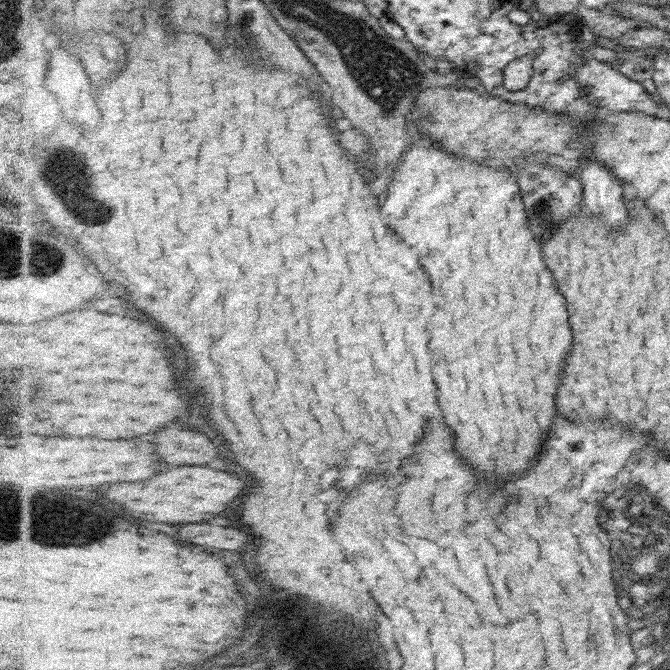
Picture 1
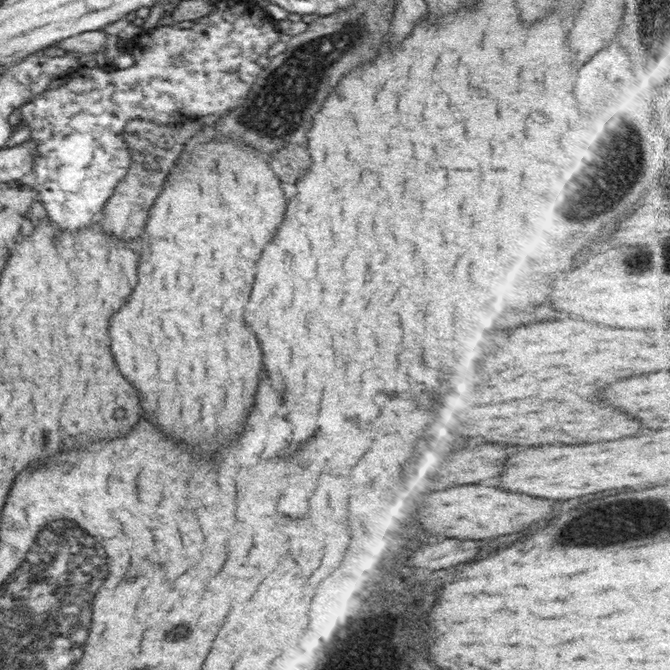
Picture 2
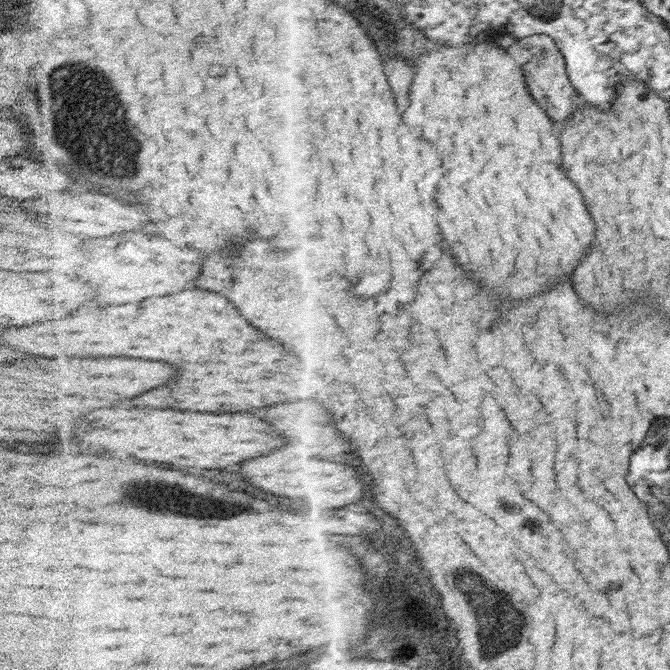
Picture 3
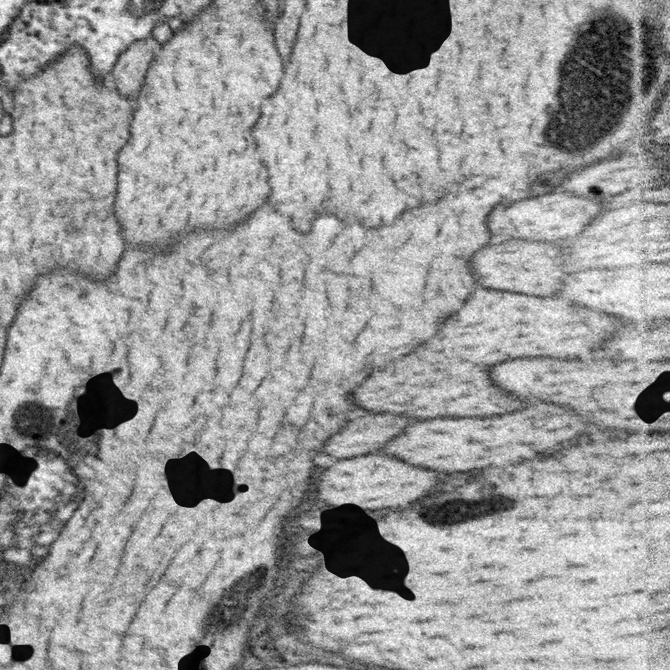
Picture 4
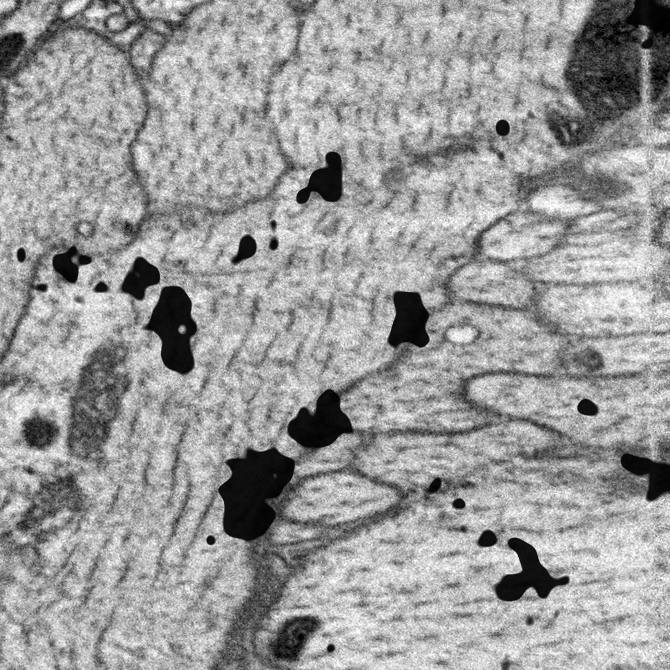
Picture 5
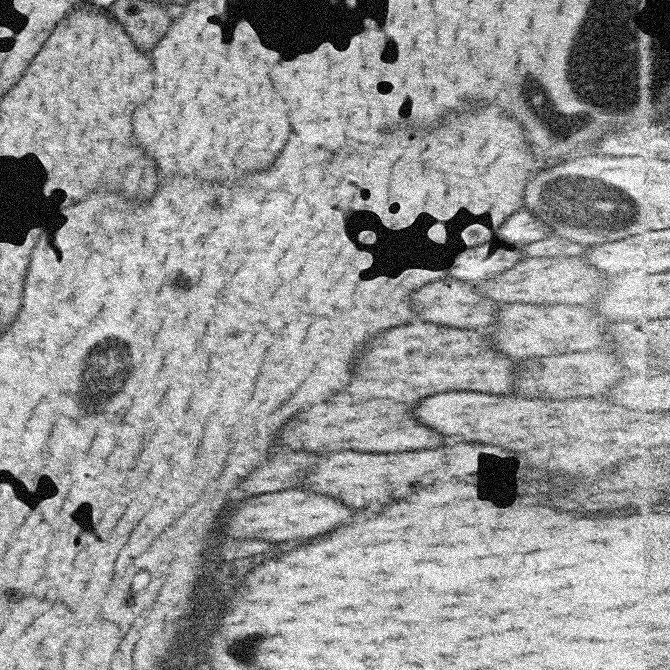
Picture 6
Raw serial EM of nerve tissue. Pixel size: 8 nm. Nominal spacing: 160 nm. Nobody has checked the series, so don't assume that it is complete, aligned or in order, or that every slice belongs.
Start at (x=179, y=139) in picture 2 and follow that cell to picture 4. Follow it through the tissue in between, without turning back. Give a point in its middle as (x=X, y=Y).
(x=129, y=74)

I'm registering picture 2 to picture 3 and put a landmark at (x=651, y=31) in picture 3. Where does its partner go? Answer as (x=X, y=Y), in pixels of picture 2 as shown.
(x=30, y=124)

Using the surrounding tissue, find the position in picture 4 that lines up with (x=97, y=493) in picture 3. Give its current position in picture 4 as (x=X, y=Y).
(x=614, y=485)

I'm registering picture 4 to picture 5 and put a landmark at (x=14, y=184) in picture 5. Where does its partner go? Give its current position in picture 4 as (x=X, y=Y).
(x=6, y=173)

